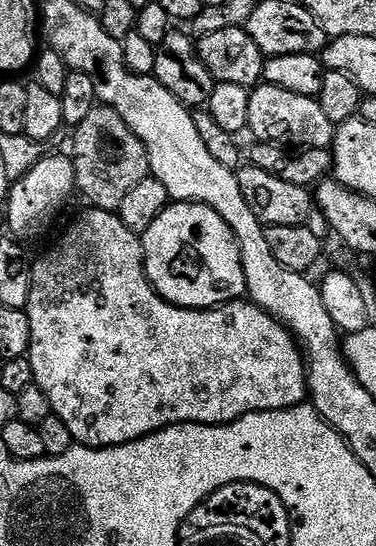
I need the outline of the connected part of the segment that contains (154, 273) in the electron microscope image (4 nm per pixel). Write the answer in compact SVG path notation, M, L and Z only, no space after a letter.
M181 201L167 206L157 219L153 219L153 227L141 234L143 239L143 265L147 268L147 278L169 303L181 306L182 309L213 309L217 305L226 305L228 301L240 300L247 292L245 271L241 267L239 242L235 240L233 231L213 211L210 205L197 205L193 201Z

